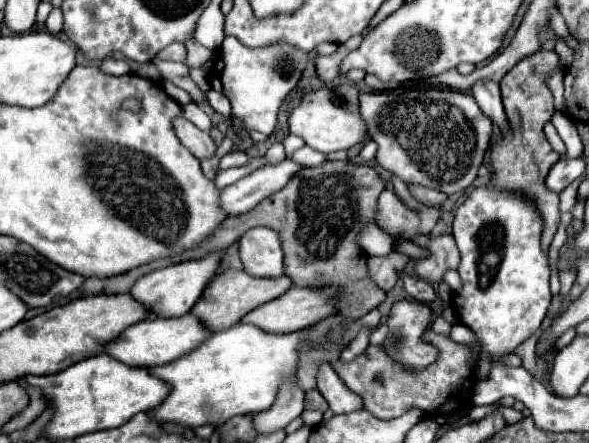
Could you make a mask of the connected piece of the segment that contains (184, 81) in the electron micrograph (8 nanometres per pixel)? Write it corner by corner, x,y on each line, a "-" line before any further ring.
154,57
152,63
158,67
158,71
160,71
160,75
162,75
164,79
168,79
168,81
172,81
176,87
188,91
196,103
200,103
200,99
204,99
204,93
202,93
202,91
196,87
196,83
190,79
186,65
182,65
182,63
172,63
172,61
162,61
162,59
158,59
158,57

